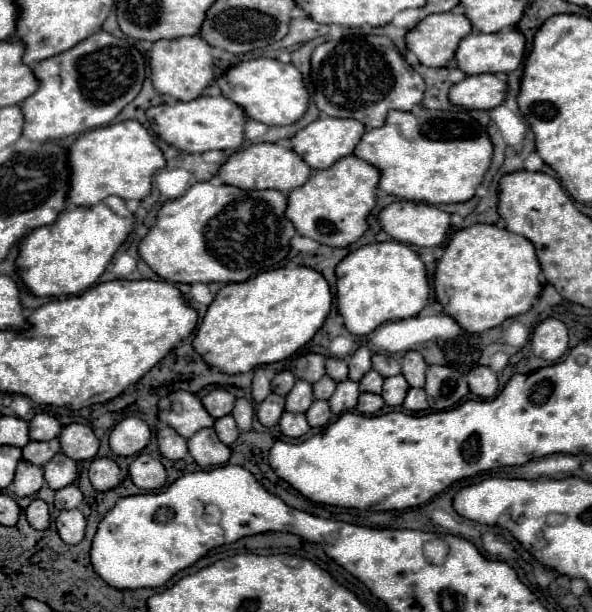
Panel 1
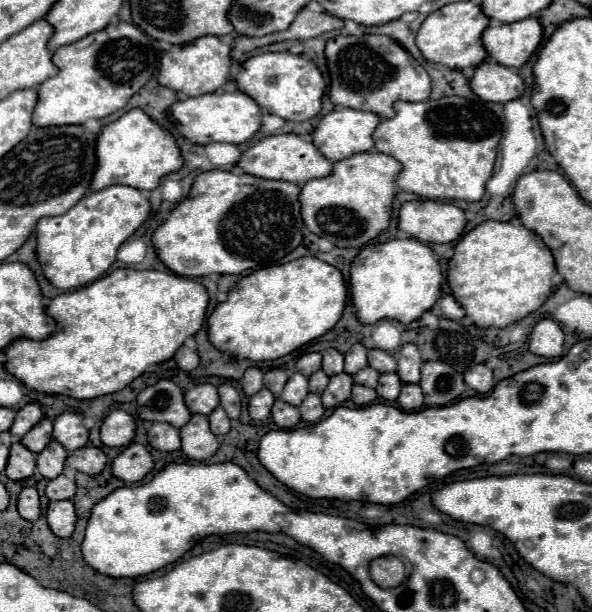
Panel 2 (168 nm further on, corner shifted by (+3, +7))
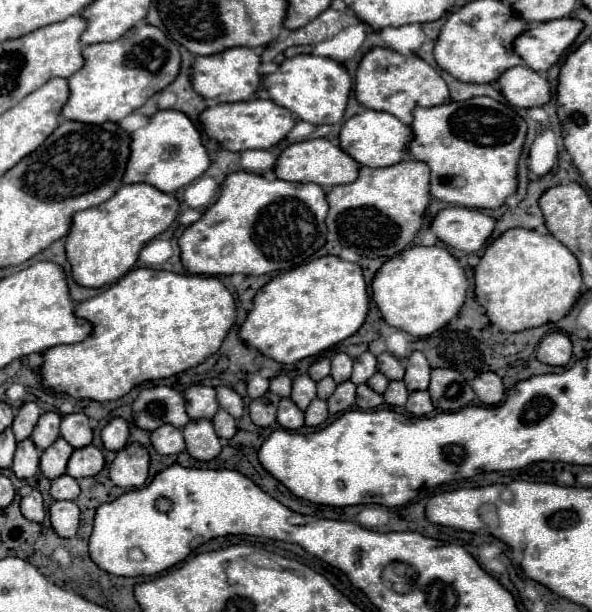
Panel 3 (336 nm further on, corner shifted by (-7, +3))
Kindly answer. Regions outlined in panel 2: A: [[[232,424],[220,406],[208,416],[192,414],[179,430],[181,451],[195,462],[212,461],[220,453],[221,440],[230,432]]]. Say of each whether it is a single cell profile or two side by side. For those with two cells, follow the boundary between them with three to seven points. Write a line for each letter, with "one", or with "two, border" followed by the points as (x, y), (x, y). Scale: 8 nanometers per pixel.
A: two, border (208, 416), (208, 426), (220, 440)

